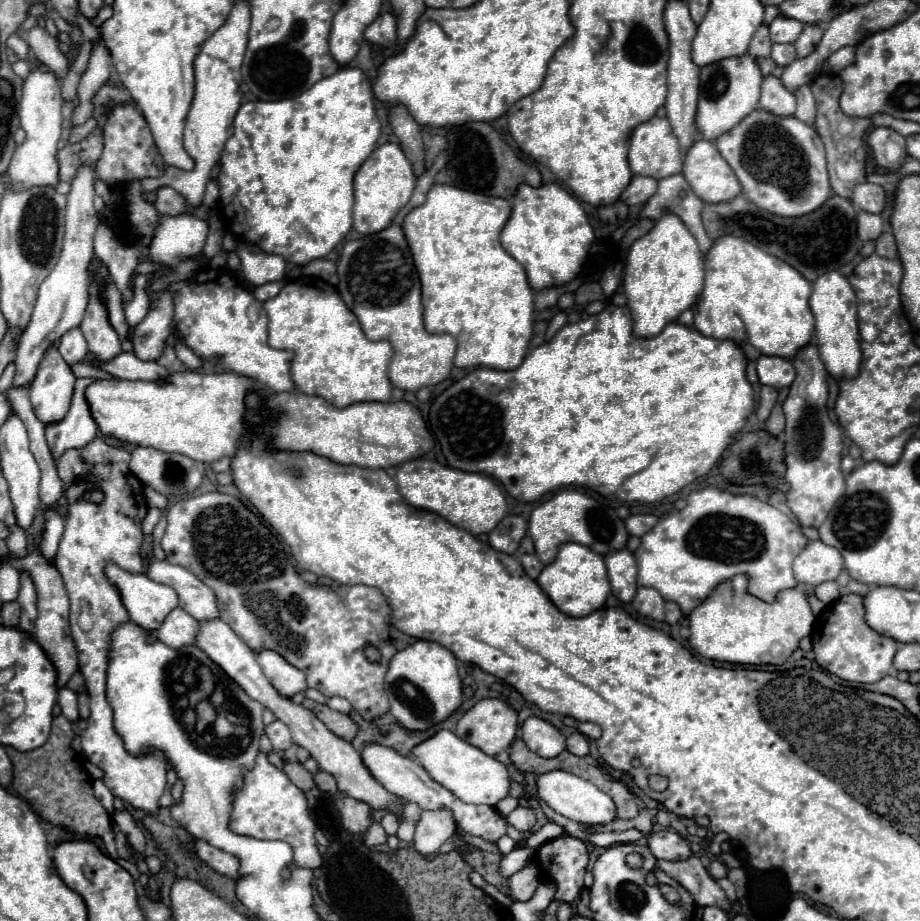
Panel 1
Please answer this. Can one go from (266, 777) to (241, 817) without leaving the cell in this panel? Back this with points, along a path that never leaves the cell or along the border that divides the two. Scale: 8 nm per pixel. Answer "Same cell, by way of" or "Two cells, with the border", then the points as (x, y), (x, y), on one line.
Same cell, by way of (257, 805), (244, 806)

